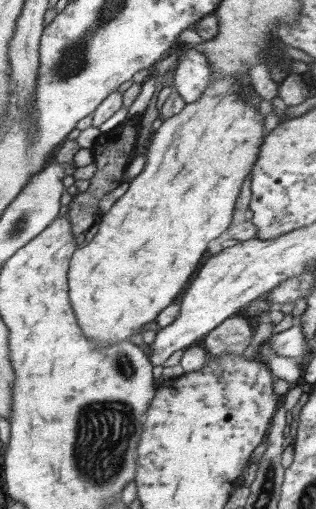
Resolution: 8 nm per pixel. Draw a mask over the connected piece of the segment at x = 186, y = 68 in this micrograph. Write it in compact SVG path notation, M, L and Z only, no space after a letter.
M189 47L177 58L172 87L186 103L194 103L207 90L207 84L213 79L212 75L213 70L206 55Z

